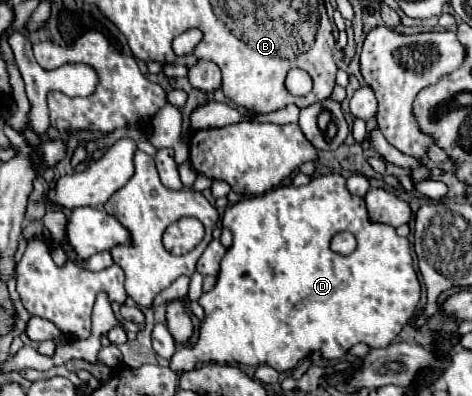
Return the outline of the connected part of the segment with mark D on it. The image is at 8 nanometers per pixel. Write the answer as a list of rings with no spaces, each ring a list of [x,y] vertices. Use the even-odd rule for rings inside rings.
[[[327,174],[327,176],[319,176],[313,178],[309,184],[305,186],[279,186],[273,188],[269,192],[265,192],[263,196],[247,196],[241,198],[239,202],[231,204],[225,214],[223,214],[223,228],[229,228],[233,234],[233,244],[227,248],[227,254],[221,260],[221,270],[217,276],[215,286],[201,294],[199,304],[205,310],[205,320],[201,322],[201,330],[199,330],[199,342],[193,348],[179,348],[173,358],[169,360],[169,368],[177,374],[183,374],[187,370],[193,370],[197,362],[219,362],[219,364],[245,364],[245,366],[259,366],[259,364],[269,364],[271,368],[275,368],[277,372],[289,372],[293,370],[307,354],[311,352],[321,352],[321,356],[325,360],[339,360],[343,358],[351,346],[365,342],[371,348],[383,348],[389,346],[393,342],[393,338],[403,330],[403,326],[413,318],[419,296],[421,296],[421,286],[417,284],[417,272],[413,268],[413,258],[411,258],[411,250],[409,250],[409,240],[397,236],[395,228],[389,224],[381,224],[381,222],[373,222],[369,212],[367,212],[367,204],[361,196],[355,196],[349,192],[347,180],[341,174]],[[339,232],[351,232],[357,238],[357,248],[347,254],[341,256],[337,252],[333,252],[329,248],[329,242],[333,240],[335,234]]]

